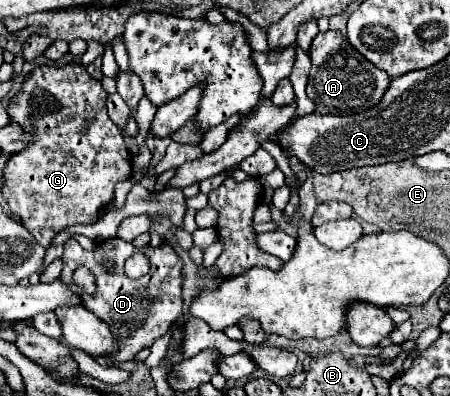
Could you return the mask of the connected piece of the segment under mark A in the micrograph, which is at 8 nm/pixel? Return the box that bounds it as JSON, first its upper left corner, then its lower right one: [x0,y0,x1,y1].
[308,31,388,115]

